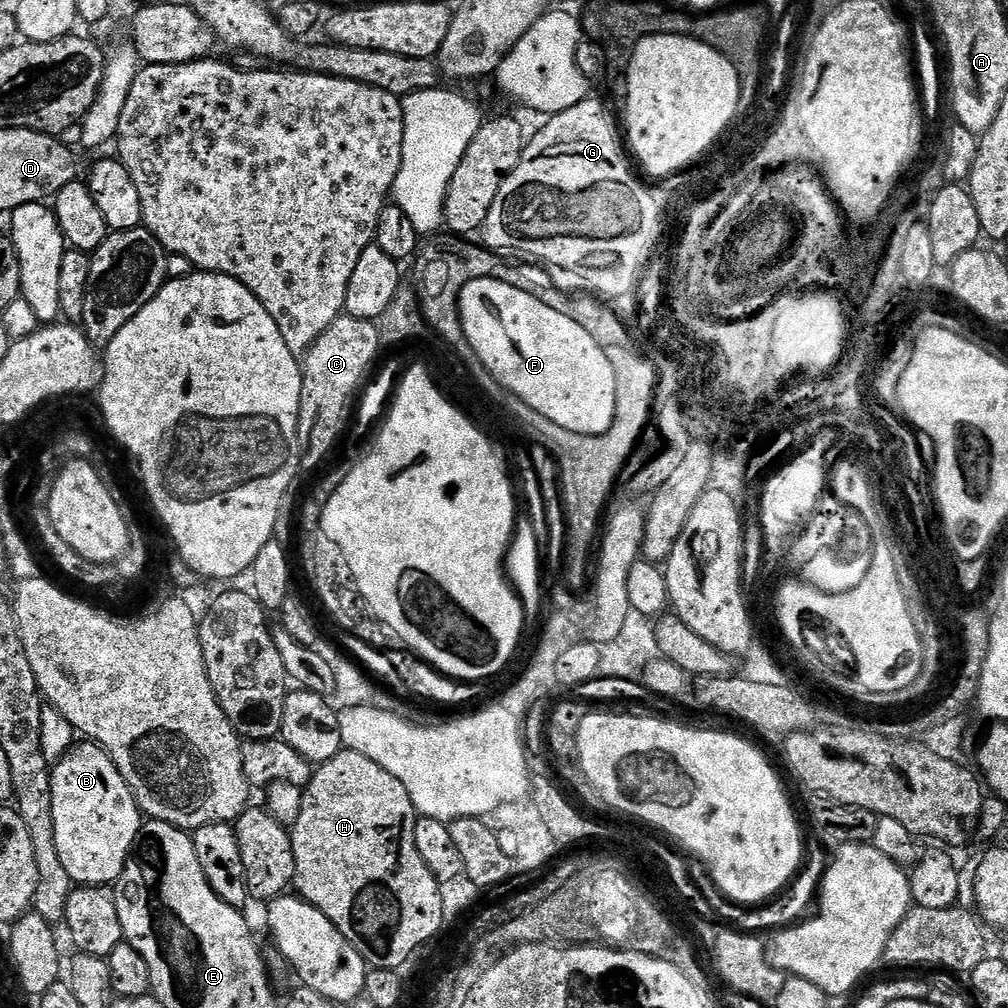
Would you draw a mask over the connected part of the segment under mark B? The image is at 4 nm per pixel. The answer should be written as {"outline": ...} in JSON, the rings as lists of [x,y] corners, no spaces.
{"outline":[[[80,742],[68,749],[63,757],[52,768],[52,801],[54,802],[54,846],[58,846],[58,858],[62,858],[62,866],[66,869],[66,874],[70,874],[73,885],[87,886],[90,884],[99,884],[101,886],[115,885],[120,879],[122,870],[128,861],[130,850],[134,846],[134,838],[138,838],[140,833],[140,825],[142,823],[142,813],[140,807],[136,804],[134,794],[130,790],[130,786],[126,782],[126,778],[122,778],[122,774],[118,770],[118,766],[114,766],[114,762],[108,757],[107,752],[98,744],[91,742]]]}

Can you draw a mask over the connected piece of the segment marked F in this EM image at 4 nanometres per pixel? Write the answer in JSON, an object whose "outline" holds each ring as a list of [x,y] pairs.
{"outline":[[[491,276],[470,281],[458,295],[458,303],[461,324],[470,346],[485,364],[485,370],[501,386],[522,398],[550,422],[565,430],[574,430],[574,434],[590,434],[598,438],[613,431],[612,423],[618,415],[614,366],[610,364],[610,358],[606,358],[602,346],[598,346],[598,342],[594,342],[594,338],[574,322],[574,318],[550,310],[550,306],[538,302],[531,291],[494,280]]]}

